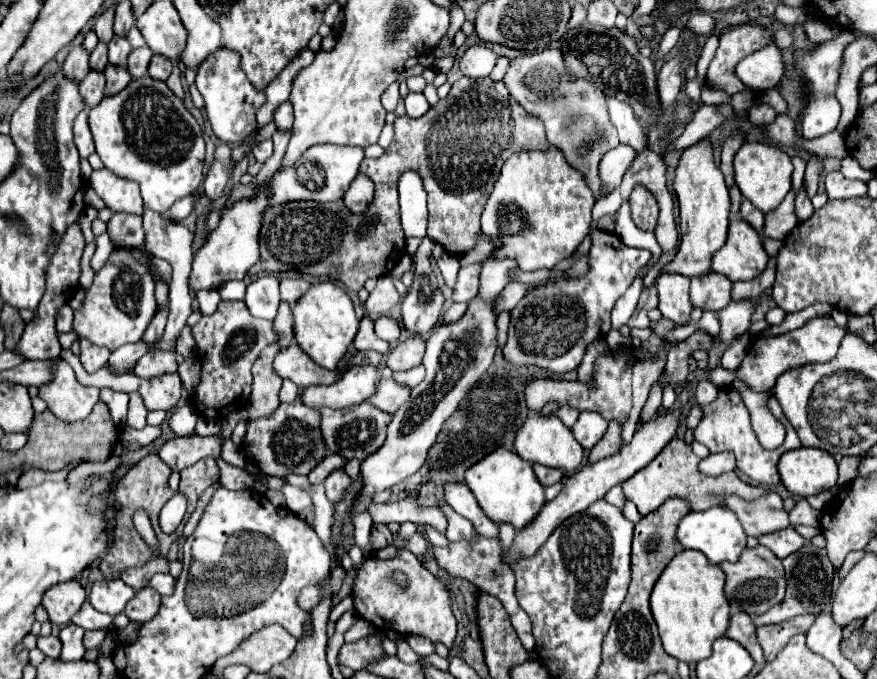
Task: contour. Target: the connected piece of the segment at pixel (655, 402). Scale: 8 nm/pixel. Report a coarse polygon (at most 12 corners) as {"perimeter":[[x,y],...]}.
{"perimeter":[[656,382],[643,407],[638,424],[648,422],[662,403],[662,389]]}

